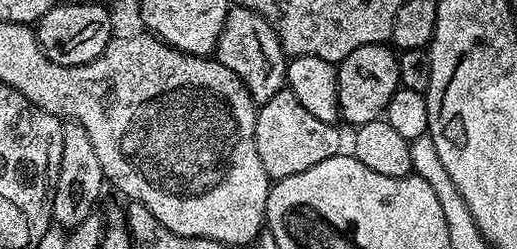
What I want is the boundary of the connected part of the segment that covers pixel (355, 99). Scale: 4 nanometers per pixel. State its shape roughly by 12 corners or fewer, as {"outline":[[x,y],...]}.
{"outline":[[363,45],[336,64],[337,110],[358,128],[401,86],[392,46]]}

